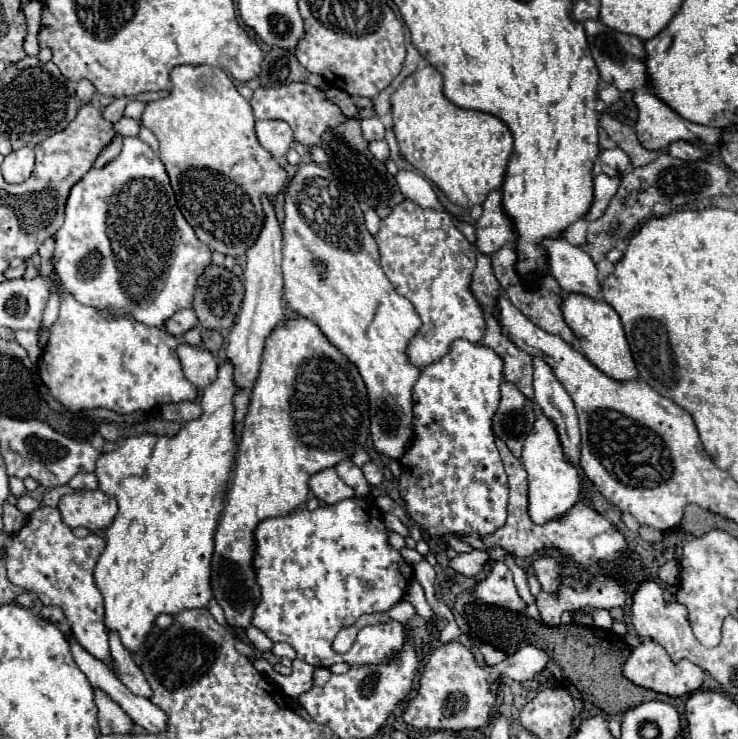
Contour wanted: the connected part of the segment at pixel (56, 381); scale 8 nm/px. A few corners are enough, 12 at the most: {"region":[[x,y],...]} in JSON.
{"region":[[65,292],[39,366],[71,412],[197,398],[175,336]]}

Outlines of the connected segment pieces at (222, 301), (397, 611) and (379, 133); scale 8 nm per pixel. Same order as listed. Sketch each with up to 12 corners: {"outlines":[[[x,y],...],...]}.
{"outlines":[[[225,266],[199,276],[193,310],[209,330],[229,330],[243,284]],[[399,602],[385,612],[387,620],[407,622],[415,616],[409,602]],[[363,118],[363,138],[367,142],[385,138],[379,118]]]}

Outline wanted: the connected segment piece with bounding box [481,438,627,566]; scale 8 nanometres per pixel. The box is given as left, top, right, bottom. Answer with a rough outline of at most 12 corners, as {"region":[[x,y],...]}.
{"region":[[497,438],[509,516],[487,548],[527,558],[557,548],[581,566],[613,560],[625,538],[577,502],[543,526],[527,514],[527,472]]}

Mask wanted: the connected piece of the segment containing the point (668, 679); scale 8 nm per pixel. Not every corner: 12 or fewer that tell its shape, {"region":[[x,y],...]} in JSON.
{"region":[[655,640],[633,648],[623,676],[667,696],[699,690],[705,672]]}

